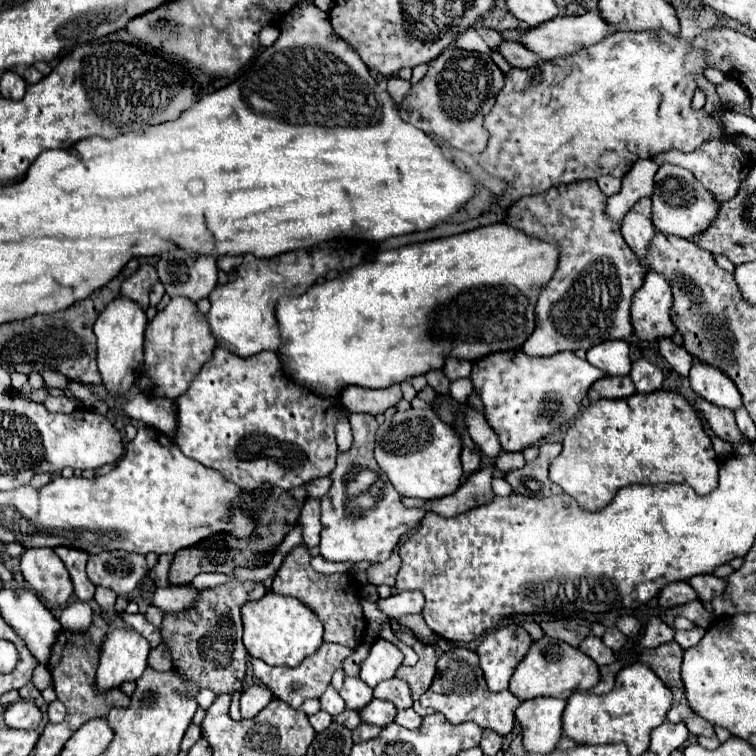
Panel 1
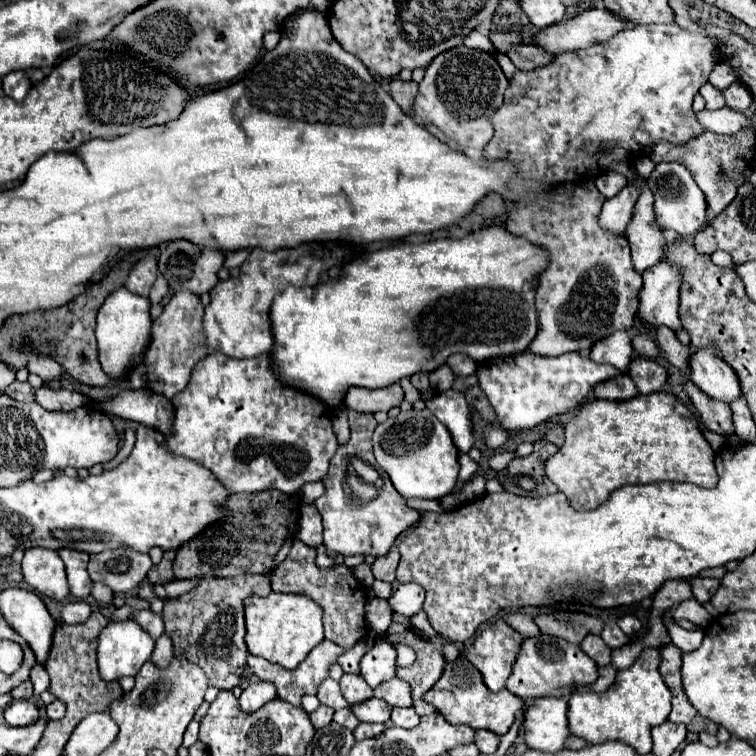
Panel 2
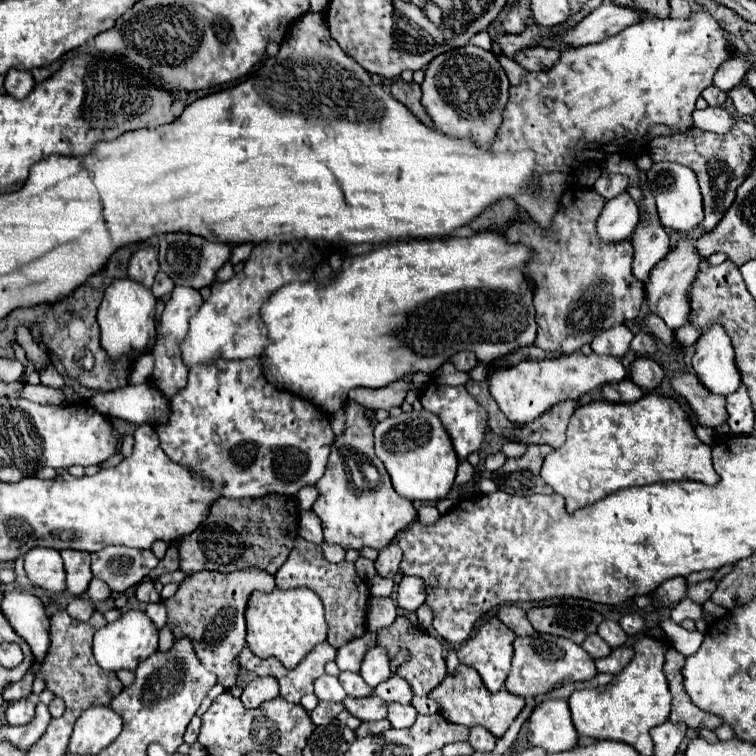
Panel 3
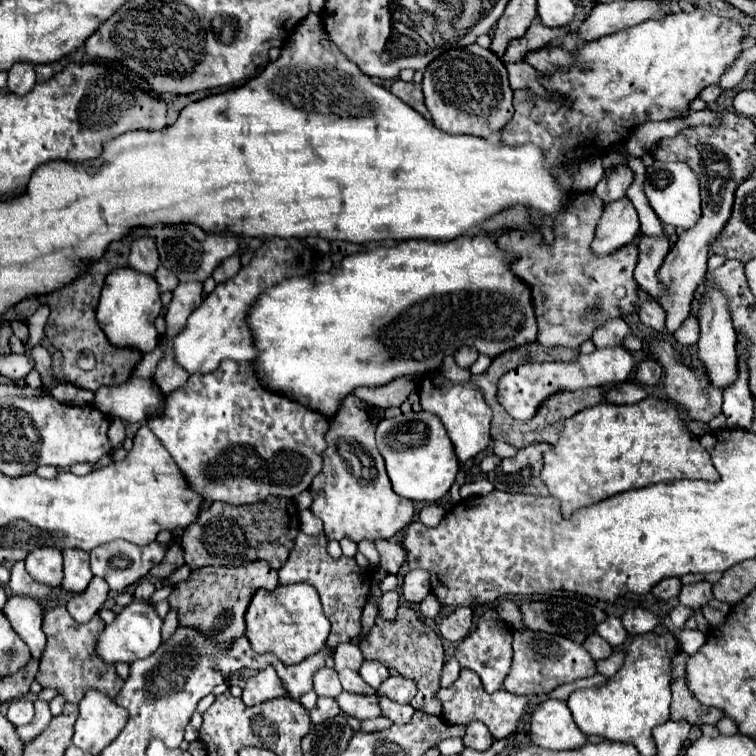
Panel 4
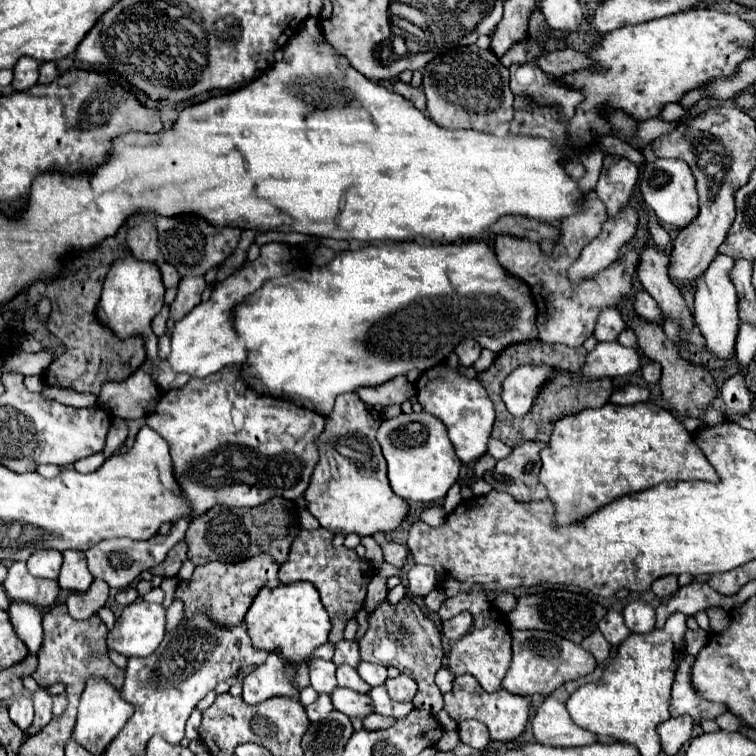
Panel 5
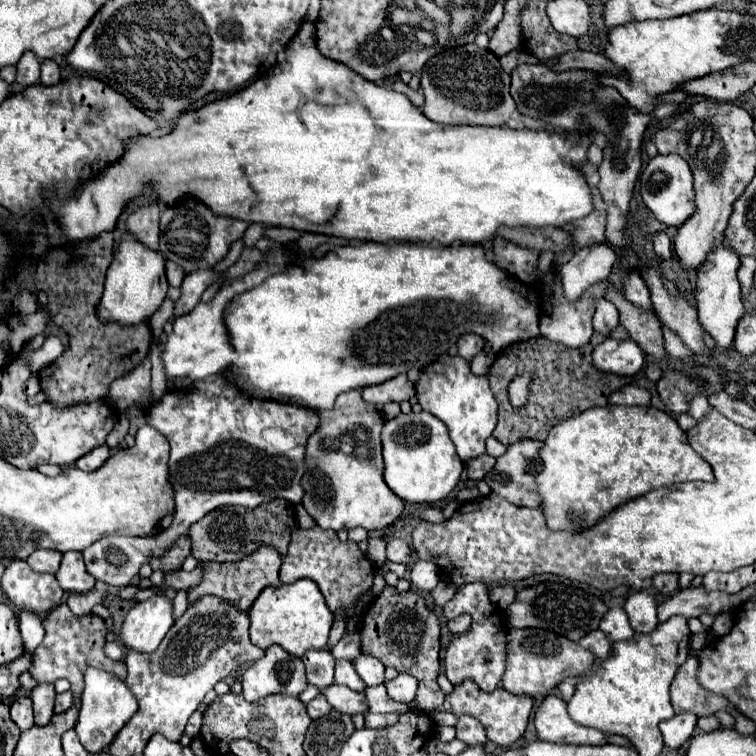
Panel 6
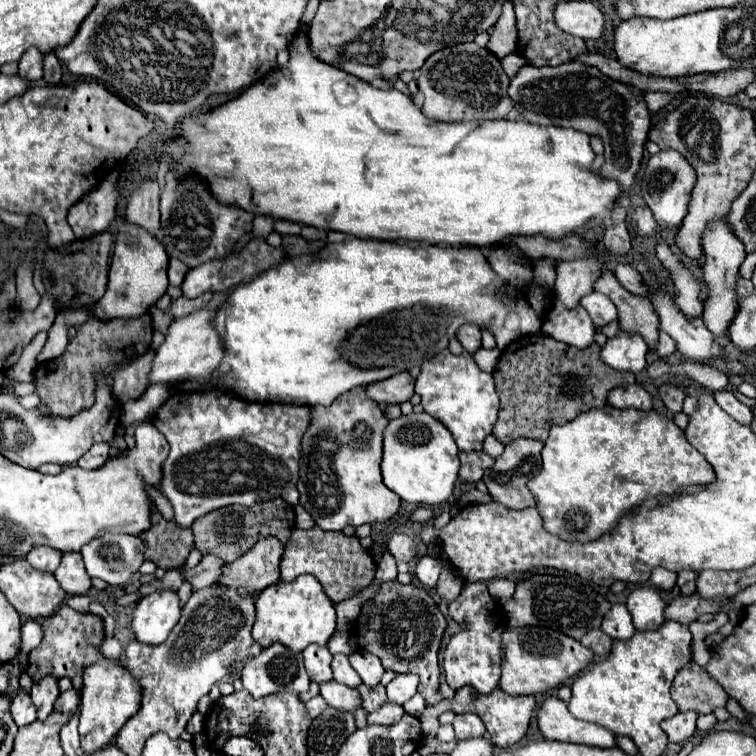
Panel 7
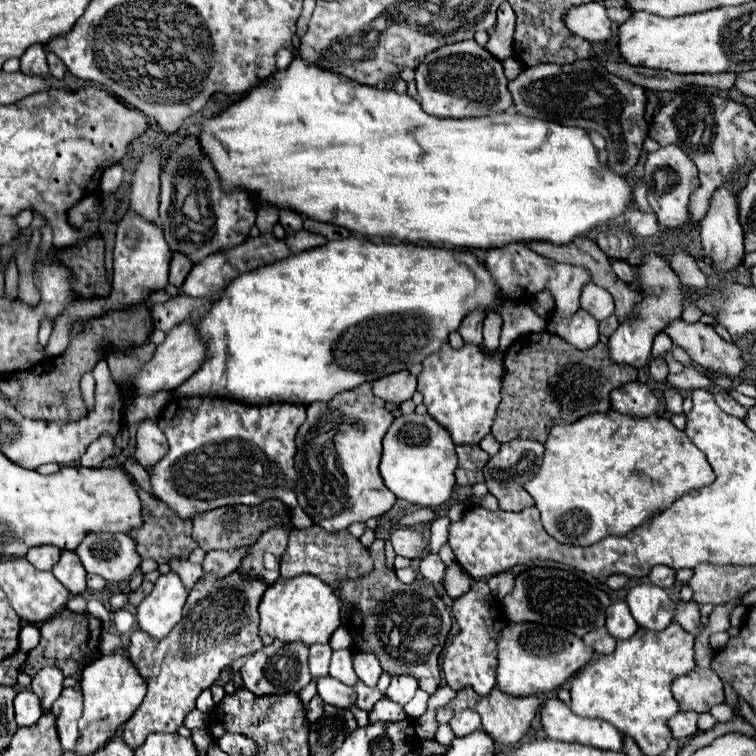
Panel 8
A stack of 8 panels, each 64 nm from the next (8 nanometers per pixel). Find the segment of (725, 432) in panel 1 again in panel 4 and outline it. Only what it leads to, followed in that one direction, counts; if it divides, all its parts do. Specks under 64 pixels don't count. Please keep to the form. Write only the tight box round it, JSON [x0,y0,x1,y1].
[652,340,722,422]

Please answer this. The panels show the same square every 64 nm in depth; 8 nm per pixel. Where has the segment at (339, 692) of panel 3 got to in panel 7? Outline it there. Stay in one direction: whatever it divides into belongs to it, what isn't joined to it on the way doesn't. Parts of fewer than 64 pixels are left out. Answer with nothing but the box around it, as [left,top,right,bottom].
[302,644,332,684]

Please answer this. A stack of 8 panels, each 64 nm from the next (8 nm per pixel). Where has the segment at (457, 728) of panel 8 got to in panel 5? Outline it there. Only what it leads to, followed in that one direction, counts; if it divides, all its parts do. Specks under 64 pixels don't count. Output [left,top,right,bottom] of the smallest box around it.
[458,720,490,750]

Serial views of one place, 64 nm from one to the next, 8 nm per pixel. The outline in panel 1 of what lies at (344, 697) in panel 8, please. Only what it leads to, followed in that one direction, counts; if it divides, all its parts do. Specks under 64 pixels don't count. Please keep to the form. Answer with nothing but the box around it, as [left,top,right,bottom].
[358,700,398,728]

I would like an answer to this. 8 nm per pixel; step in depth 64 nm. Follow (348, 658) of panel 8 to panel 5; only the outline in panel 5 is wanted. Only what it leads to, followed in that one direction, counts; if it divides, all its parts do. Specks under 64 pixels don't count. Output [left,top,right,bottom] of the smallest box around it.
[336,664,372,694]

